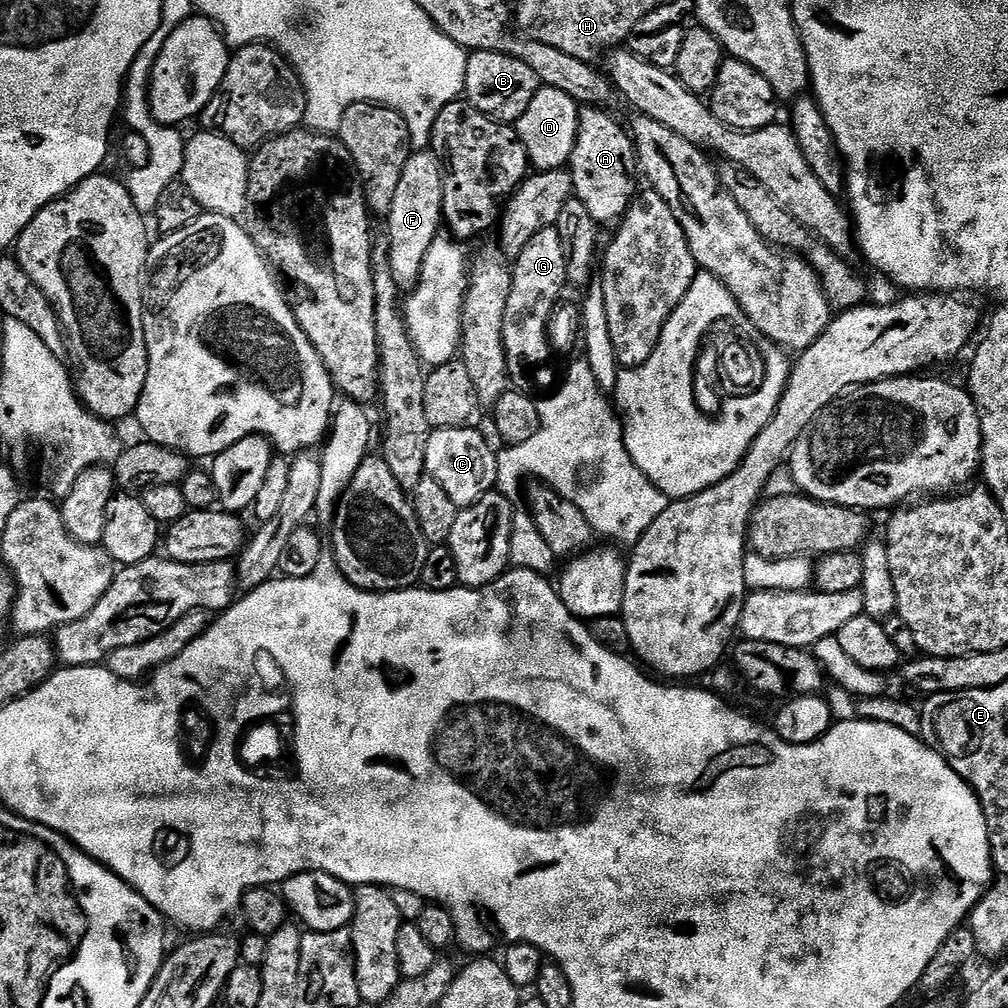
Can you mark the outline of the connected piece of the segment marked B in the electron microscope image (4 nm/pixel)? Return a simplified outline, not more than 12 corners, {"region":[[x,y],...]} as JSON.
{"region":[[501,52],[466,62],[467,103],[515,125],[541,87],[526,62]]}

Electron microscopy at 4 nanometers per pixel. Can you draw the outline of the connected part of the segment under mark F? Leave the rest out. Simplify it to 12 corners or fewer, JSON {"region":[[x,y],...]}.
{"region":[[413,151],[386,217],[390,269],[415,288],[442,230],[444,170]]}

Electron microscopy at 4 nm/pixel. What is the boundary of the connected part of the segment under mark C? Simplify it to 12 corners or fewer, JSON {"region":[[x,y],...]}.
{"region":[[433,428],[426,473],[461,509],[497,487],[483,431]]}

